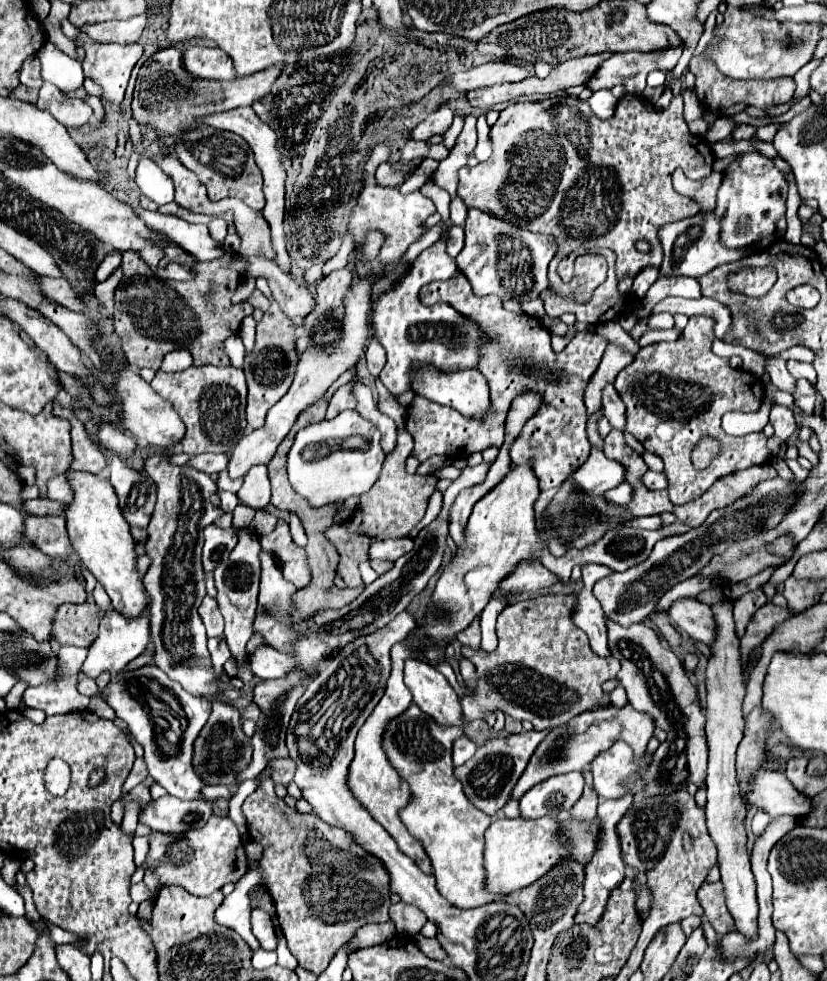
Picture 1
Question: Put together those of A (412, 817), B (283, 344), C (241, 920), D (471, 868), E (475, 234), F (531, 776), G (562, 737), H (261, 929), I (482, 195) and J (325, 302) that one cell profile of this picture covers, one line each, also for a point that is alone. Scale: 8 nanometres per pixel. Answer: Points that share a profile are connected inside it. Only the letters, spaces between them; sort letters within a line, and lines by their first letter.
A D
B
C
E
F G
H
I
J

